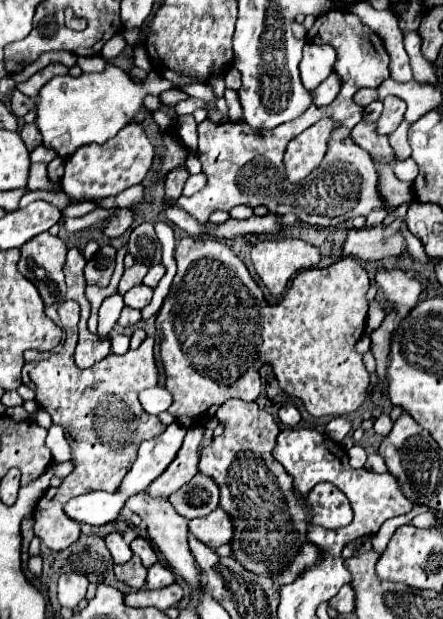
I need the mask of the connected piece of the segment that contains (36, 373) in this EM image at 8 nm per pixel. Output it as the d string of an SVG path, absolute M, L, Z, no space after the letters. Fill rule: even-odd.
M73 300L63 302L59 306L59 316L65 330L65 344L61 352L47 360L26 362L21 373L22 383L35 391L37 404L51 414L55 424L63 426L73 456L73 472L63 478L55 496L49 500L47 510L35 516L35 536L39 536L43 544L55 552L73 544L81 534L81 524L63 512L63 504L67 504L67 500L73 496L91 492L95 488L113 492L123 474L135 462L139 444L147 438L159 436L167 428L157 416L147 414L139 402L139 392L153 388L159 382L153 338L145 338L137 350L129 350L123 356L111 353L99 364L81 369L73 360L79 304Z

